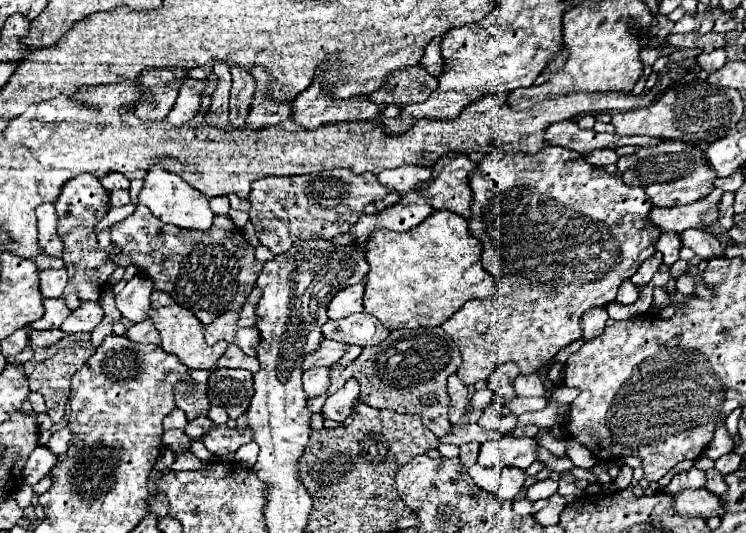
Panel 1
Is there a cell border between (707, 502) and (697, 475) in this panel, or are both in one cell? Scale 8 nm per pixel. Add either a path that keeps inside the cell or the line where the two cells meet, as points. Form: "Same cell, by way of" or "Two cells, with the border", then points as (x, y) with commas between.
Two cells, with the border (672, 495), (677, 494), (678, 492), (681, 492), (682, 490), (688, 488), (700, 489), (705, 487)

